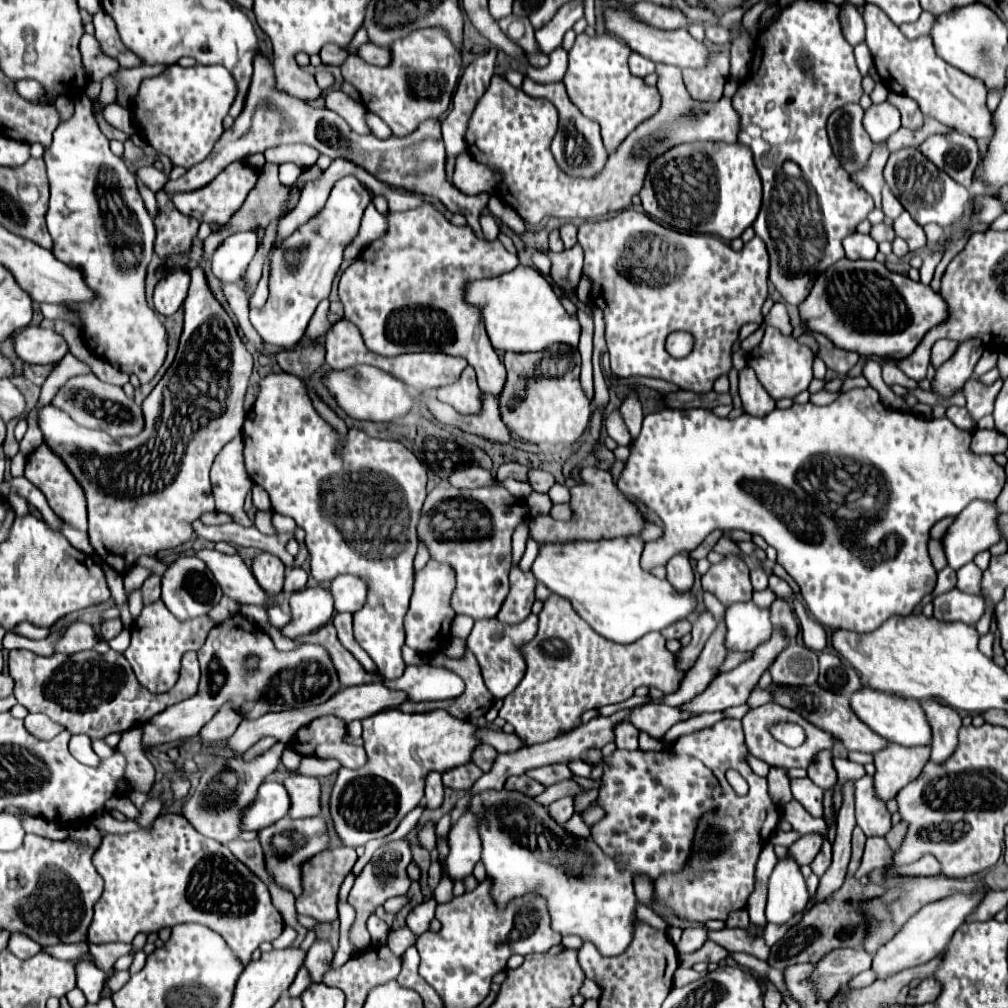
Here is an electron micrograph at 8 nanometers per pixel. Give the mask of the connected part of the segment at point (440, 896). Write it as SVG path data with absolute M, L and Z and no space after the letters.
M441 877L441 883L439 883L439 889L437 889L437 903L449 903L453 899L453 893L451 893L451 887L449 881L445 881L445 877Z

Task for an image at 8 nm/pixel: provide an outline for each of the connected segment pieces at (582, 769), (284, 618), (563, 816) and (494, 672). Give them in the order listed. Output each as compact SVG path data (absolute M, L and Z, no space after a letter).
M579 760L579 761L570 761L568 763L568 767L571 769L574 775L589 778L592 766L588 765L587 763Z
M269 609L269 621L275 627L285 627L291 621L291 617L281 609Z
M563 797L563 799L555 801L555 803L551 803L549 811L553 813L553 819L559 819L561 825L563 825L563 823L567 823L573 817L573 811L575 811L573 799L571 797Z
M533 613L523 623L517 623L517 625L501 625L497 619L475 623L473 631L467 637L467 647L475 653L481 665L485 685L495 699L505 699L509 693L513 693L513 689L523 679L525 661L519 655L519 645L523 645L525 641L531 641L535 633L537 633L537 615Z

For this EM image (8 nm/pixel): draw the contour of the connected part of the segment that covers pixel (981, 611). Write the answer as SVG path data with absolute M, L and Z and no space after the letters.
M957 589L943 593L933 599L935 605L935 619L939 621L961 621L967 625L977 623L985 615L985 599L979 595L967 595Z

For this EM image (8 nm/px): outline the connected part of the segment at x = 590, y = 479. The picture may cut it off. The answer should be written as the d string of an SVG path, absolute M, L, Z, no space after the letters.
M585 467L581 469L581 477L585 483L575 485L571 489L571 507L575 511L575 519L569 523L555 521L549 515L539 515L529 523L529 539L535 539L539 547L543 545L563 545L573 541L597 541L597 539L611 539L621 535L635 535L643 529L643 515L635 505L631 505L625 495L615 487L609 471Z

